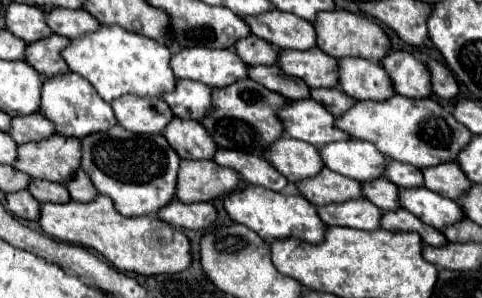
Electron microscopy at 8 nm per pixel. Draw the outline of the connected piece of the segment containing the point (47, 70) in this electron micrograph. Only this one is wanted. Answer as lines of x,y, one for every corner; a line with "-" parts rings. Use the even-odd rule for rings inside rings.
46,36
44,40
36,40
36,44
28,44
26,52
24,52
24,62
30,64
36,72
40,72
42,76
58,76
58,72
66,72
68,66
60,56
60,50
64,46
68,46
68,38
66,36

